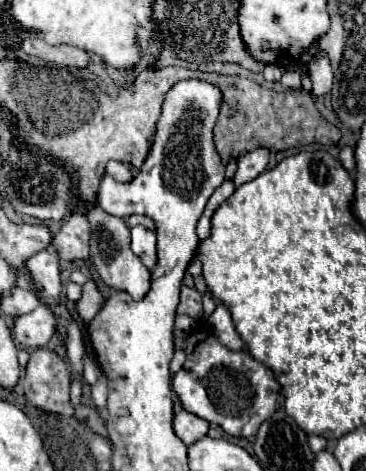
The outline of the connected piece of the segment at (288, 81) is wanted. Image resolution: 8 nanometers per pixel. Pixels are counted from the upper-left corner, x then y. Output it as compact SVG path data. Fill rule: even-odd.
M286 71L280 79L280 83L288 89L300 89L300 73L298 71Z

